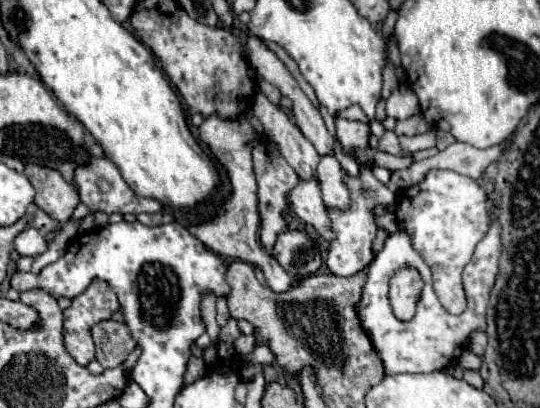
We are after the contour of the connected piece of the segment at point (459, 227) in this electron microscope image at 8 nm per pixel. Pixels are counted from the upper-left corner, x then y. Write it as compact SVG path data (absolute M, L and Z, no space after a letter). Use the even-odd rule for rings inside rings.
M429 171L425 181L409 187L399 197L397 215L399 227L413 237L415 249L419 249L427 265L431 265L433 287L440 303L451 314L462 313L467 302L461 273L471 261L477 243L489 231L489 201L485 189L479 181L455 171ZM403 199L411 199L409 209Z

